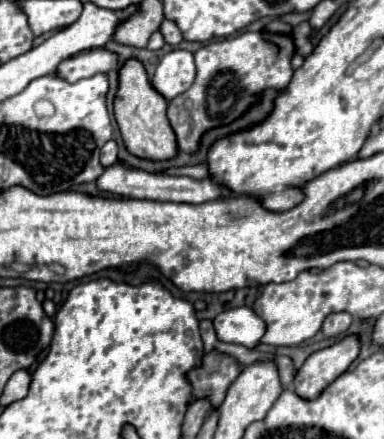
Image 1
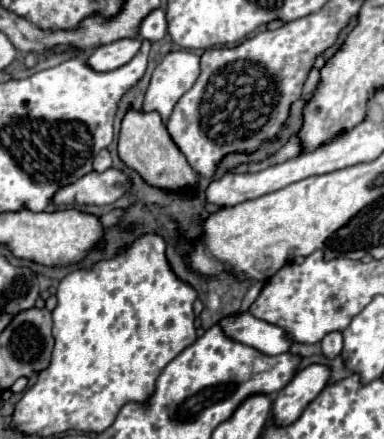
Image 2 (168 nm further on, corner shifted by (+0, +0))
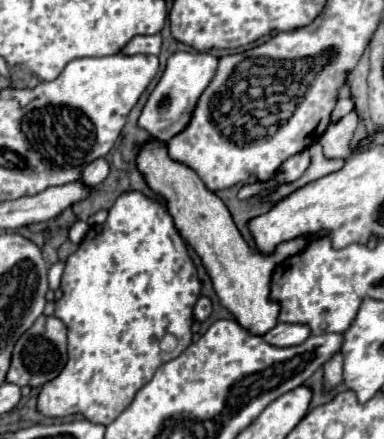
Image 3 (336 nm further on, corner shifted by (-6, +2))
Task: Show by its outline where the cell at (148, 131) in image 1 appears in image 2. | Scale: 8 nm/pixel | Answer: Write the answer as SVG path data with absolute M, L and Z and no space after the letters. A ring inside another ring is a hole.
M132 108L126 112L118 140L118 156L128 168L136 170L144 178L144 182L154 188L180 194L182 188L188 186L194 190L198 184L196 172L190 168L184 154L172 142L158 112L136 112Z

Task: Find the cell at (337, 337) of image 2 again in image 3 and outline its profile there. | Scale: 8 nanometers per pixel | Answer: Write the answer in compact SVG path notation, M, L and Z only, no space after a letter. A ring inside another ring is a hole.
M336 352L326 364L324 364L324 380L326 380L326 388L338 386L342 382L342 352Z

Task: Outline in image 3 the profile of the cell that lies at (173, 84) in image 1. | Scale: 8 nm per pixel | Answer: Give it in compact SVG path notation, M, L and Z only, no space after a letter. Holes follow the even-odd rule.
M176 52L168 58L166 70L156 84L154 92L150 94L138 124L148 130L152 138L158 138L162 142L168 142L172 136L176 136L184 126L188 124L188 114L192 112L192 106L196 104L196 98L204 92L204 86L212 80L212 74L216 72L216 62L218 58L212 56L210 52Z

